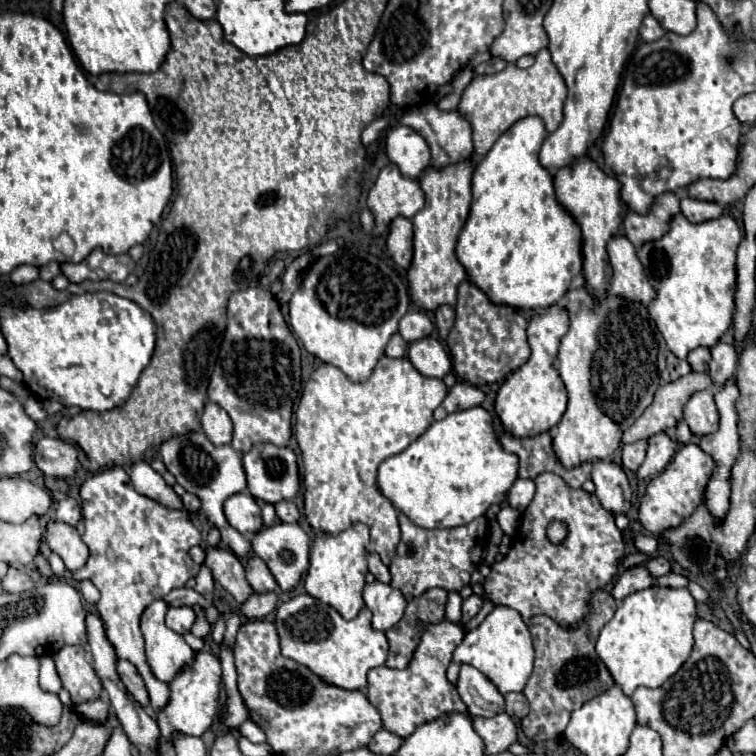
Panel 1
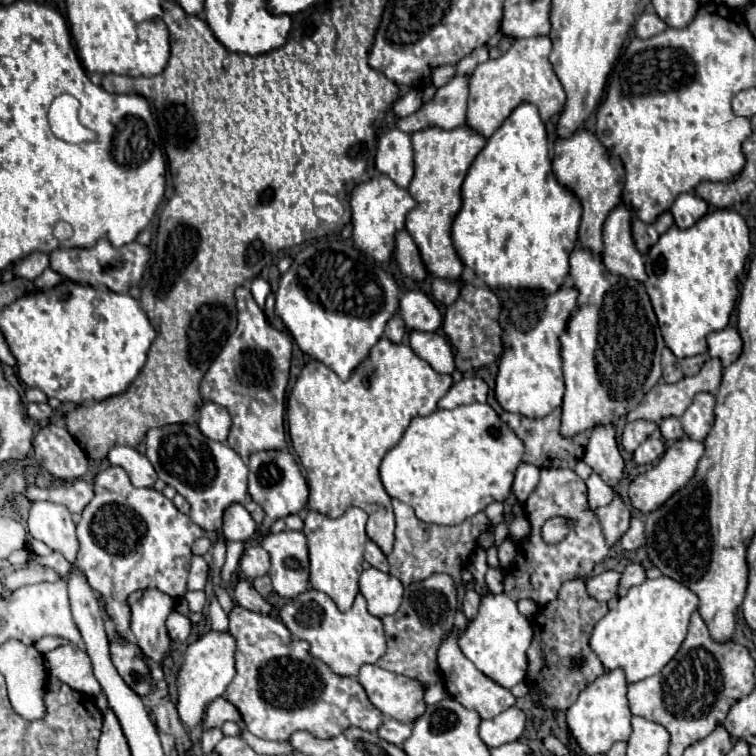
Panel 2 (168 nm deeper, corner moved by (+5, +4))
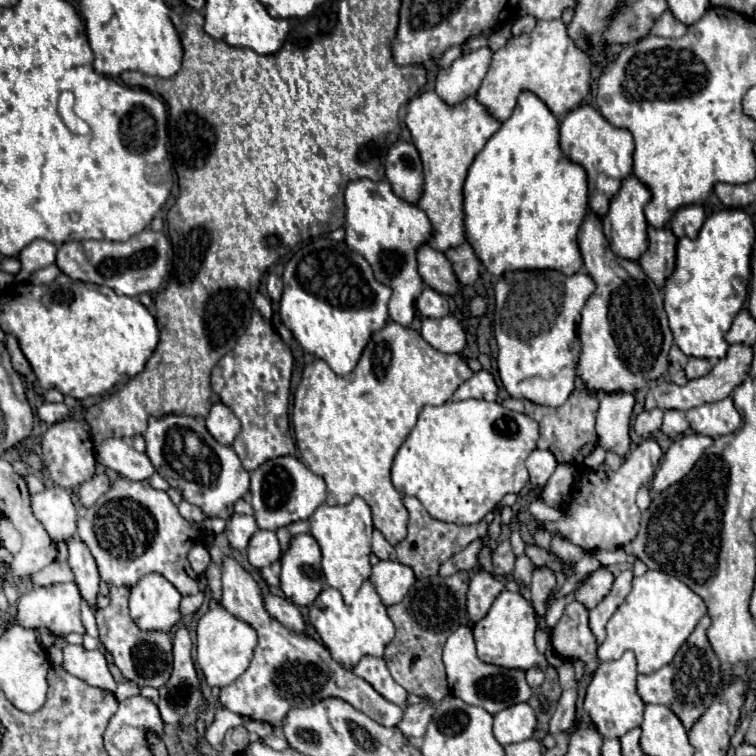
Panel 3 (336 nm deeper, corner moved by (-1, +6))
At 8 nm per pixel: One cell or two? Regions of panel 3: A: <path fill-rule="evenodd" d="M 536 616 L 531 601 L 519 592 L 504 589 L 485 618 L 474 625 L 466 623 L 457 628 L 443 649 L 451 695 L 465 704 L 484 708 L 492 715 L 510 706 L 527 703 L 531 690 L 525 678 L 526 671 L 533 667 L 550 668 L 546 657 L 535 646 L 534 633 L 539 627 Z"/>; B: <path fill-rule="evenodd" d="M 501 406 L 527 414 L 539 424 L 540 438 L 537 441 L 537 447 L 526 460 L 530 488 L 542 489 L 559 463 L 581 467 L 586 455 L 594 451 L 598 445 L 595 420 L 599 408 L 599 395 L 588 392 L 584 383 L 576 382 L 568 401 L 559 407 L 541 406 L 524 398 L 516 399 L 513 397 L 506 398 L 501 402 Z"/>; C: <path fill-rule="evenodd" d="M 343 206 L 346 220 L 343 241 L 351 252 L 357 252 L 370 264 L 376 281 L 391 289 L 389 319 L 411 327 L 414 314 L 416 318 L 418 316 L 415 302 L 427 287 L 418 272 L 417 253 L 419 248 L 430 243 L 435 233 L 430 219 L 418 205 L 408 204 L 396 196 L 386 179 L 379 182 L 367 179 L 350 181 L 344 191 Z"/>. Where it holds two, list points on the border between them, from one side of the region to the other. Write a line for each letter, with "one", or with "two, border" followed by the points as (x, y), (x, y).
A: two, border (471, 625), (475, 650), (483, 661), (525, 671)
B: two, border (536, 447), (547, 449), (558, 463)
C: one

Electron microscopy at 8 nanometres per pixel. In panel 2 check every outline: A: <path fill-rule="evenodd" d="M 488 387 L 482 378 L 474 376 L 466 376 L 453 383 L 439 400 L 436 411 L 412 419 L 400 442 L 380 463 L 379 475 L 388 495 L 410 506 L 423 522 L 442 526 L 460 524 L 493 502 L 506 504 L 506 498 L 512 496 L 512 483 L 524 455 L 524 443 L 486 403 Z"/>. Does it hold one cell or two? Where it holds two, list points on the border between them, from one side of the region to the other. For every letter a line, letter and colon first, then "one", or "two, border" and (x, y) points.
A: two, border (485, 403), (471, 401), (450, 408), (437, 409)

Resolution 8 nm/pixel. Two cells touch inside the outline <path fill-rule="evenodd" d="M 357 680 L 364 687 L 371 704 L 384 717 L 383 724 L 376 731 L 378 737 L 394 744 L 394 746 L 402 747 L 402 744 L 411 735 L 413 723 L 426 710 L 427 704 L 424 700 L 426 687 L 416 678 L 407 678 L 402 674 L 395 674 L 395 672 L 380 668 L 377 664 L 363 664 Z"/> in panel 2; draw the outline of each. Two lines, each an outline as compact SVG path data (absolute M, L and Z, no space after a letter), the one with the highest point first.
M363 664L357 676L358 682L364 687L371 704L374 705L383 717L397 720L405 724L413 725L426 710L427 704L424 700L426 687L416 678L407 678L402 674L395 674L384 670L377 664Z
M385 717L383 724L376 731L376 734L382 740L394 744L394 746L402 747L402 744L411 735L413 725L398 722L391 718Z

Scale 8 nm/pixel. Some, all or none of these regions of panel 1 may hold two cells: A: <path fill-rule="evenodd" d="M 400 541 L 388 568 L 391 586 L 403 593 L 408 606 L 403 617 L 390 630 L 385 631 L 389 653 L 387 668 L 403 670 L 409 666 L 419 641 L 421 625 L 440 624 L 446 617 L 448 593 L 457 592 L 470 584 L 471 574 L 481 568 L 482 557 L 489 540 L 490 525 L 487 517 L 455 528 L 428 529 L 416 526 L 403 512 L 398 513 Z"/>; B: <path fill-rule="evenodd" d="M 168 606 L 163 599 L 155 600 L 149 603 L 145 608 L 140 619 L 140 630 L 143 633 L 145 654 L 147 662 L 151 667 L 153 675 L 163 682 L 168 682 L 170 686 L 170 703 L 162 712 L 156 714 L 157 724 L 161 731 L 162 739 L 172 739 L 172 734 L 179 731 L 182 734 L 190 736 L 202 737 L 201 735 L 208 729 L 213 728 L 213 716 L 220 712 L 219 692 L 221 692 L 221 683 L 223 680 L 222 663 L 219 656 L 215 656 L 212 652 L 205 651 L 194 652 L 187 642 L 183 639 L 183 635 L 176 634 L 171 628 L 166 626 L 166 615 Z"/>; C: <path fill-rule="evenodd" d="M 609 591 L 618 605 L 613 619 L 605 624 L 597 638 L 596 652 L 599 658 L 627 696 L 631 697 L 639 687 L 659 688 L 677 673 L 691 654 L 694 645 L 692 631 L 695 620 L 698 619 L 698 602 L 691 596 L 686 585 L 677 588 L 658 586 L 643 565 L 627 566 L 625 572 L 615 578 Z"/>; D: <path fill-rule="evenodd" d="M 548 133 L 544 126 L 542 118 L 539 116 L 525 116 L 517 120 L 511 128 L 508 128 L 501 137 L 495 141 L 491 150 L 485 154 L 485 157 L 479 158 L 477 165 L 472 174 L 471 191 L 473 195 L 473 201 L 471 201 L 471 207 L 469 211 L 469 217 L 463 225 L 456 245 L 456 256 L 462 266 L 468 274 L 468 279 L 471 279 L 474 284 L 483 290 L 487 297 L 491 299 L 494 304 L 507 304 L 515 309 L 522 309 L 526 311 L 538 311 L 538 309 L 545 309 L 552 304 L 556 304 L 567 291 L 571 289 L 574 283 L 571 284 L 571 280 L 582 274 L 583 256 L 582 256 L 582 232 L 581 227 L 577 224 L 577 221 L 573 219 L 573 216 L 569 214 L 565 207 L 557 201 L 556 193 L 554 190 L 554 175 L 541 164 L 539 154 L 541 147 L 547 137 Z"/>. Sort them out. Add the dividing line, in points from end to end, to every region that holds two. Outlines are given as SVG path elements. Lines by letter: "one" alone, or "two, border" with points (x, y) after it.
A: two, border (448, 592), (442, 587), (430, 587), (408, 601)
B: two, border (196, 653), (191, 658), (191, 661), (169, 683)
C: two, border (654, 582), (649, 587), (633, 591), (618, 602)
D: one

